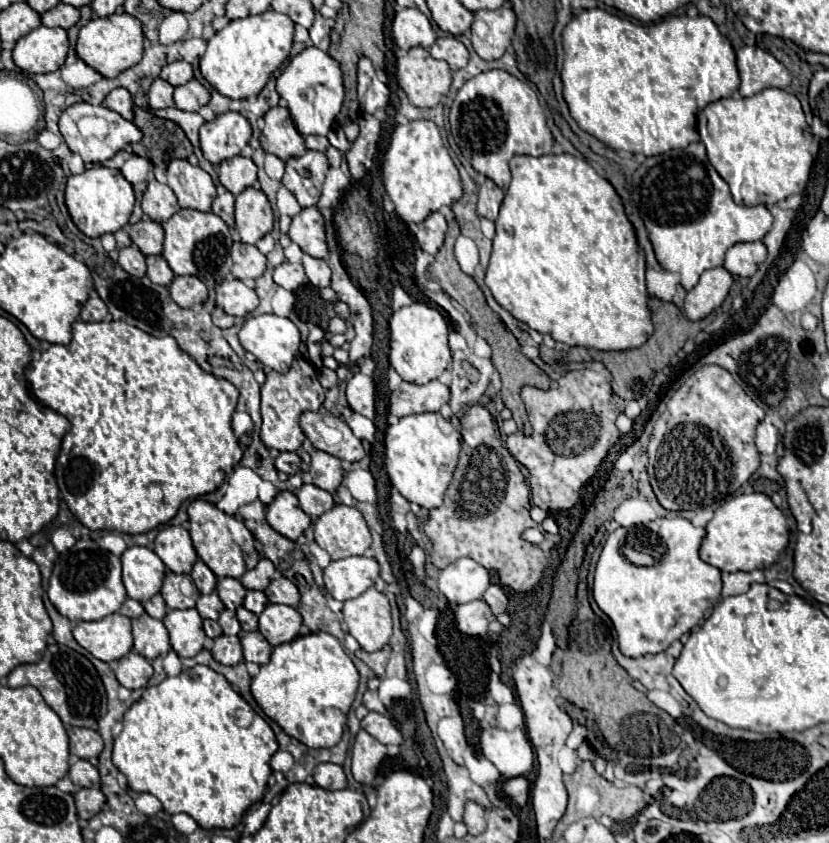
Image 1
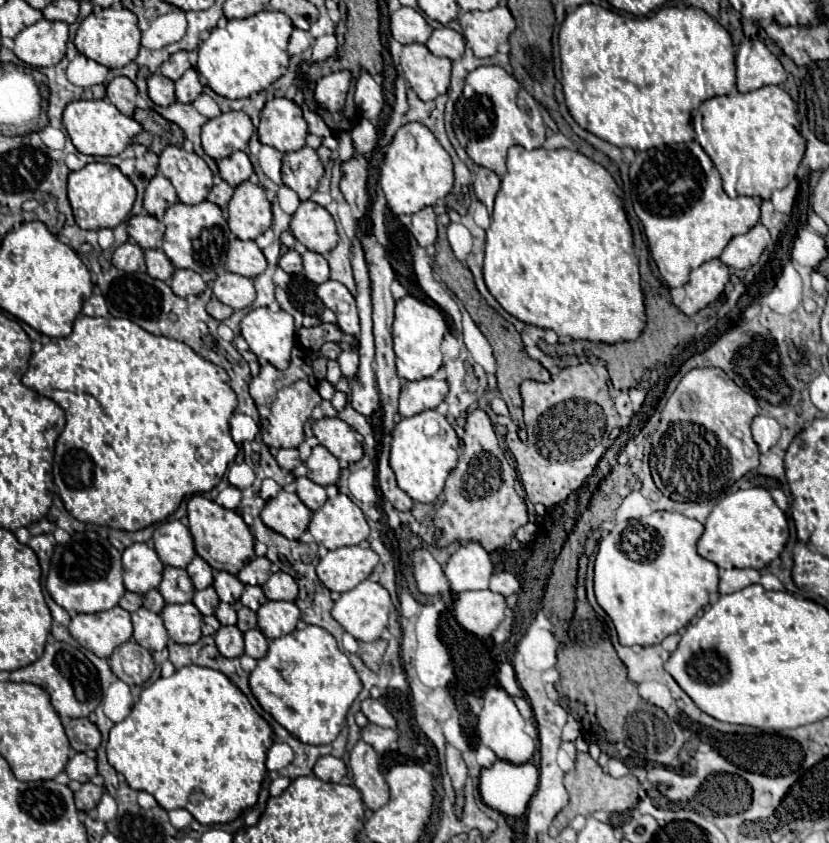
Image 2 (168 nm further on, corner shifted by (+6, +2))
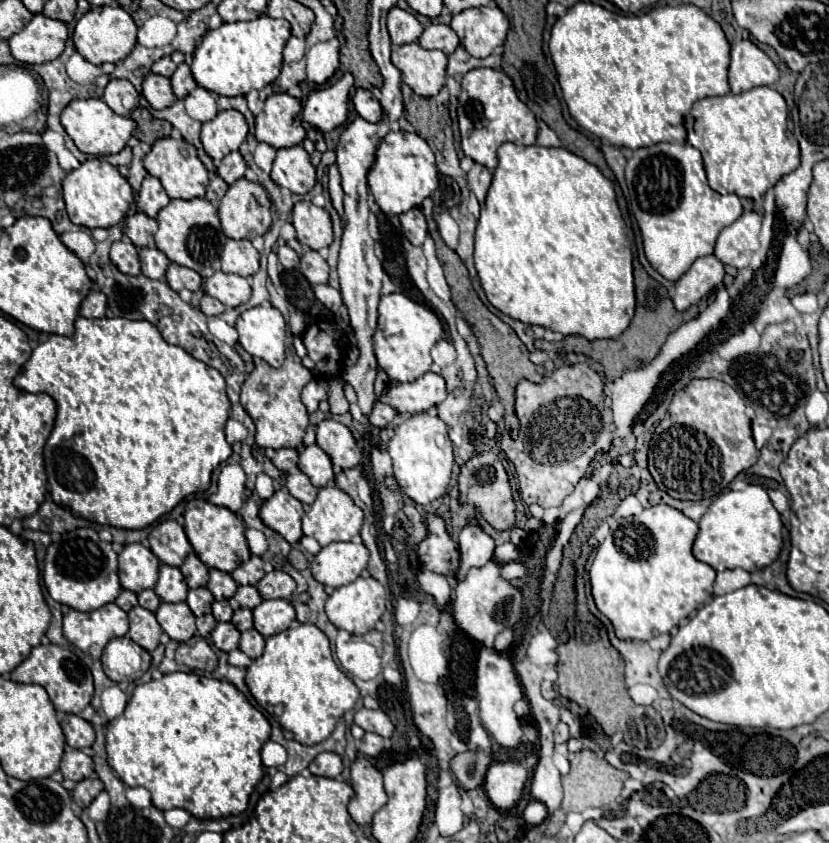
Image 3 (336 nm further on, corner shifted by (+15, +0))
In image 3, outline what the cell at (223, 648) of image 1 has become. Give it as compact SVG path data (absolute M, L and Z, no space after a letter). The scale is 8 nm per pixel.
M218 623L216 629L210 633L210 639L212 639L216 649L228 653L232 649L238 649L240 633L238 633L238 629L232 623Z

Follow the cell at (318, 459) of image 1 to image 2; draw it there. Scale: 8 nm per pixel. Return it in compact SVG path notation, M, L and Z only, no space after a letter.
M323 445L313 447L313 453L311 453L311 457L305 461L305 465L307 465L307 469L309 469L307 477L313 479L315 483L323 485L323 487L339 481L339 475L341 475L339 461L337 461L337 457L331 455Z

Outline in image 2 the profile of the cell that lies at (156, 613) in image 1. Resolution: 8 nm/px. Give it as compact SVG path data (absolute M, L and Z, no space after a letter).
M153 589L153 591L149 591L149 593L143 595L143 605L149 611L153 611L153 613L161 613L161 609L165 607L165 599L161 597L161 593L157 589Z

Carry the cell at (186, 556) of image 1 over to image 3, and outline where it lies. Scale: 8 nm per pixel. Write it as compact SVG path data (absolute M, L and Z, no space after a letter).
M166 519L166 521L158 523L150 531L148 541L150 541L152 553L164 565L172 565L172 567L180 567L184 563L184 559L188 557L188 553L192 551L192 545L186 539L184 529L172 519Z

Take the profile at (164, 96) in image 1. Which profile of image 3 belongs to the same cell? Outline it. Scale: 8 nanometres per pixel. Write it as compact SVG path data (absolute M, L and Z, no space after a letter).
M148 73L148 77L144 77L142 95L154 109L166 109L168 105L176 101L172 87L170 87L170 79L162 75L154 75L154 73Z

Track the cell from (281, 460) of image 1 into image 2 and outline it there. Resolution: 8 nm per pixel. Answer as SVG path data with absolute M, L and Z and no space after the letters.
M279 449L275 459L277 459L279 467L283 467L283 469L287 469L287 471L293 471L293 469L301 463L297 449Z

